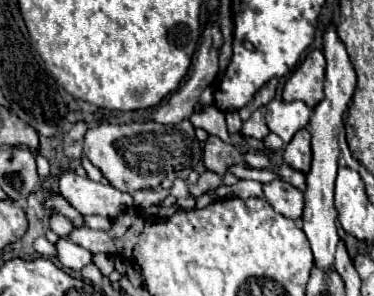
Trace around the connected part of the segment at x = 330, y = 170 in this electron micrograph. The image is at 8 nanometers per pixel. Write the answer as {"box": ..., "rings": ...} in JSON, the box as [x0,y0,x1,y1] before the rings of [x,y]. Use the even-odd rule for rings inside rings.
{"box":[302,28,356,272],"rings":[[[330,28],[324,34],[324,56],[326,56],[326,82],[324,82],[324,94],[326,98],[312,110],[308,132],[312,134],[312,168],[306,176],[308,188],[304,190],[306,208],[302,216],[302,230],[310,240],[312,252],[314,252],[314,264],[322,272],[334,270],[334,254],[336,246],[340,242],[340,236],[336,232],[336,208],[334,208],[334,180],[336,180],[336,162],[338,162],[338,126],[342,124],[342,114],[354,94],[356,88],[356,70],[344,50],[344,44],[338,40],[336,30]]]}

